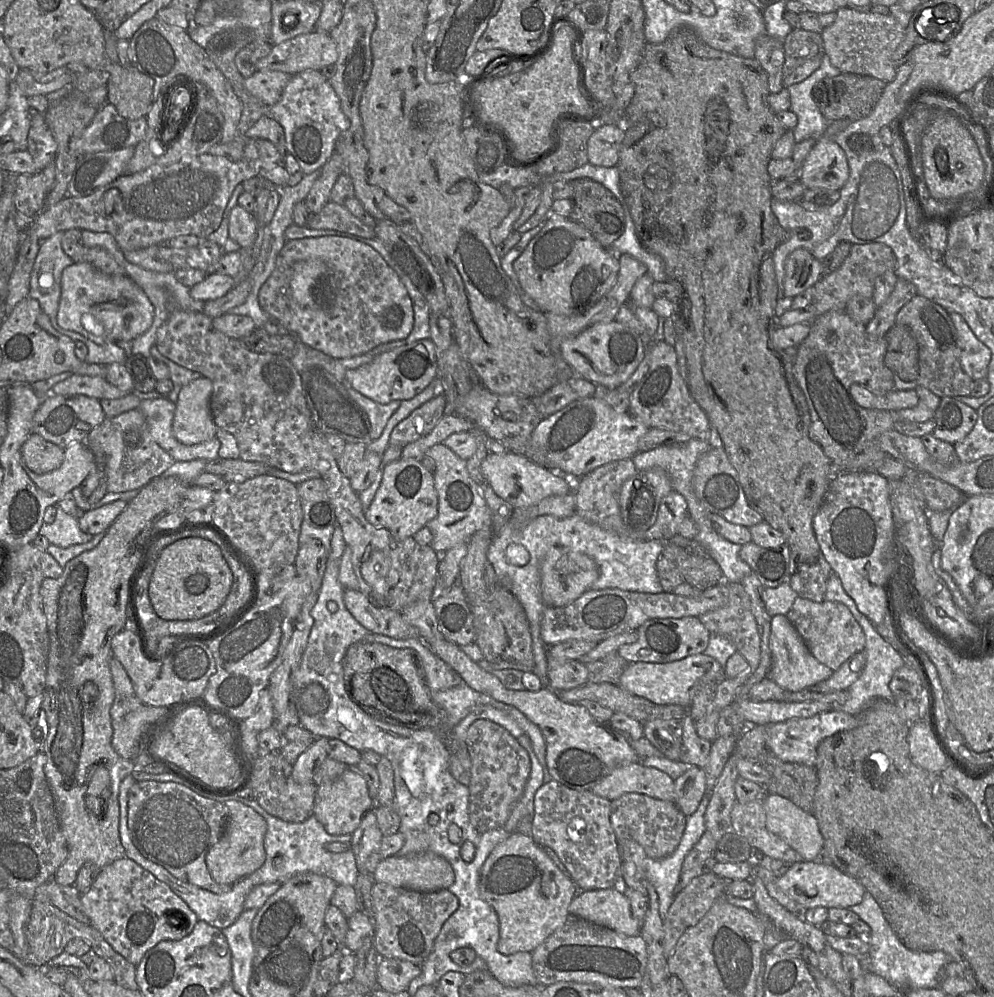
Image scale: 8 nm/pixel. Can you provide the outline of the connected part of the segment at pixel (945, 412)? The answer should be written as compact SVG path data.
M944 397L933 419L936 422L934 437L953 445L971 432L977 421L977 410L956 397Z

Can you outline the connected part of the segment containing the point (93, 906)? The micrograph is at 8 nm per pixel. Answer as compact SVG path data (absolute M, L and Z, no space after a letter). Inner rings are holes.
M127 857L100 869L81 901L90 925L135 966L159 942L180 940L190 934L198 921L194 911L167 884ZM176 914L182 925L176 926L171 921L170 917Z

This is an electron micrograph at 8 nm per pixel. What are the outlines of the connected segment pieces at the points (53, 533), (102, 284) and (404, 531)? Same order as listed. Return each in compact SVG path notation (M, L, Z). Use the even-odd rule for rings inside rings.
M55 504L57 512L53 523L43 523L39 534L45 536L50 544L60 548L68 548L76 544L85 544L92 539L92 535L81 531L78 518L75 515L67 514Z
M73 263L61 274L57 324L96 344L133 341L152 325L154 307L144 291L127 275L108 275L89 263Z
M400 458L383 467L380 486L369 507L365 518L376 527L390 530L397 541L412 537L422 527L435 518L438 513L438 497L434 487L433 473L422 466L421 461Z

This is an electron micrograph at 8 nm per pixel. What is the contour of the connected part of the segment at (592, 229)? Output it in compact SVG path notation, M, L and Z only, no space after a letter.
M590 178L570 182L573 208L569 218L588 230L604 248L610 248L625 230L624 211L601 183Z

